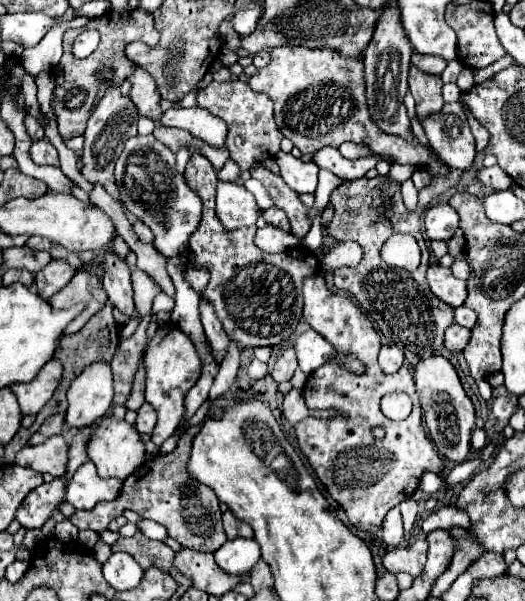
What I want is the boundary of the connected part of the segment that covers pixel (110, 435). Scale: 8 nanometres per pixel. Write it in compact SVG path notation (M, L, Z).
M109 417L89 439L89 459L97 465L101 477L125 479L145 461L145 447L139 433L127 421L115 421Z

